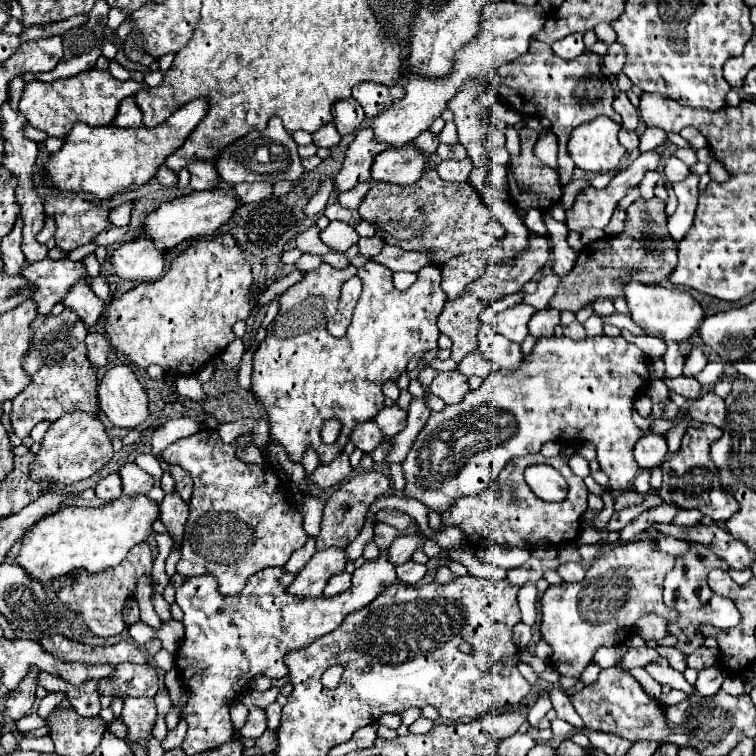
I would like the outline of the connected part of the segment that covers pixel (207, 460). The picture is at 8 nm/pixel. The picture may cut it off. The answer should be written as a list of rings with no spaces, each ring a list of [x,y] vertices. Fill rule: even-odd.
[[[201,429],[191,437],[183,437],[171,443],[163,451],[163,459],[169,465],[183,467],[193,479],[193,497],[189,501],[189,523],[185,525],[185,543],[181,547],[181,559],[177,563],[177,573],[189,575],[215,575],[219,581],[221,595],[237,595],[245,581],[265,569],[265,567],[283,567],[293,551],[301,549],[307,543],[303,531],[303,515],[293,511],[285,487],[279,477],[261,465],[249,465],[235,457],[235,449],[243,443],[249,443],[251,435],[239,437],[235,443],[225,445],[215,429]]]

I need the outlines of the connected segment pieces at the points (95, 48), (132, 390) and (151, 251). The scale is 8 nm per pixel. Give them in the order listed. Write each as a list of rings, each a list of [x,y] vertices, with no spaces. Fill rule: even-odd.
[[[97,1],[89,11],[89,19],[83,27],[75,27],[61,35],[63,39],[63,59],[49,73],[37,73],[37,81],[55,81],[61,77],[71,77],[83,71],[91,71],[101,57],[105,27],[107,27],[109,5],[105,1]]]
[[[127,365],[109,367],[97,387],[101,411],[115,427],[133,429],[149,417],[147,393]]]
[[[149,239],[123,243],[111,255],[113,275],[125,281],[159,279],[165,267],[165,251],[157,251]]]

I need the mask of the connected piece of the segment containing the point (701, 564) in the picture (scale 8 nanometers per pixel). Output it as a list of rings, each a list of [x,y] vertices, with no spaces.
[[[683,555],[677,557],[675,567],[665,575],[665,591],[663,591],[663,603],[669,609],[675,609],[679,613],[679,617],[675,621],[667,621],[667,631],[671,635],[677,637],[675,647],[687,657],[691,655],[695,649],[701,647],[703,639],[699,633],[695,633],[695,627],[699,627],[701,623],[713,623],[715,627],[721,629],[729,629],[735,627],[739,623],[739,615],[737,615],[737,607],[733,607],[733,603],[729,603],[729,599],[721,599],[719,595],[715,595],[709,585],[707,585],[707,575],[709,575],[709,565],[705,559],[699,559],[697,555]]]

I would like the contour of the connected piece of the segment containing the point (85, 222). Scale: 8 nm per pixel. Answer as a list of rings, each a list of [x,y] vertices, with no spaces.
[[[53,193],[45,203],[45,213],[55,217],[57,247],[67,253],[77,249],[79,245],[91,243],[95,235],[111,225],[107,219],[109,209],[81,201],[73,193]]]

